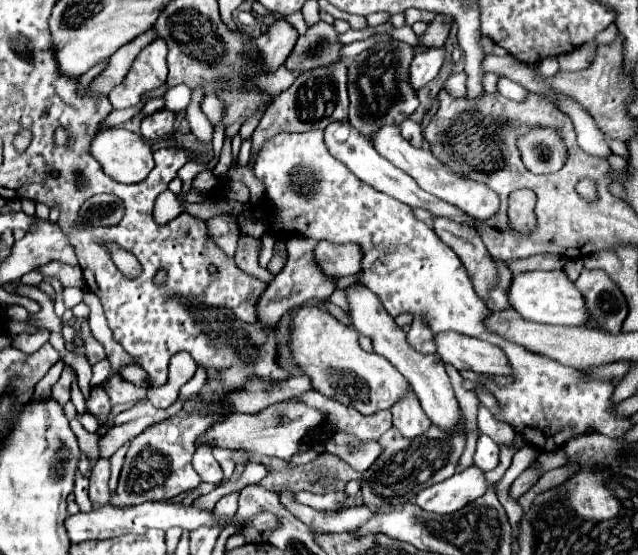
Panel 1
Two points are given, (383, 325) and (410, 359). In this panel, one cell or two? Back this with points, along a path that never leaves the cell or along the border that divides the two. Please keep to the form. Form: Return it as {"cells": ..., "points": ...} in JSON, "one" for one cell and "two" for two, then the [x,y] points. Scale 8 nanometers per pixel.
{"cells":"one","points":[[398,341]]}

